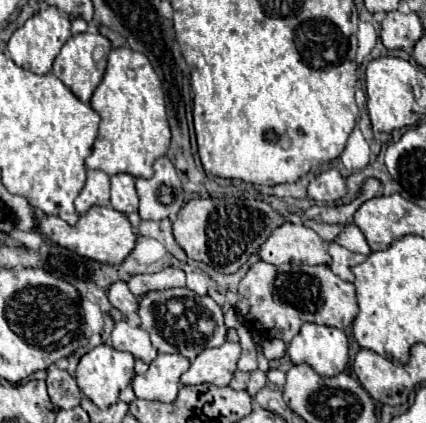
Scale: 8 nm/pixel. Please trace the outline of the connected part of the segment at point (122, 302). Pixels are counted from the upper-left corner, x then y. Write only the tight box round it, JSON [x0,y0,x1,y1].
[108,282,136,314]

